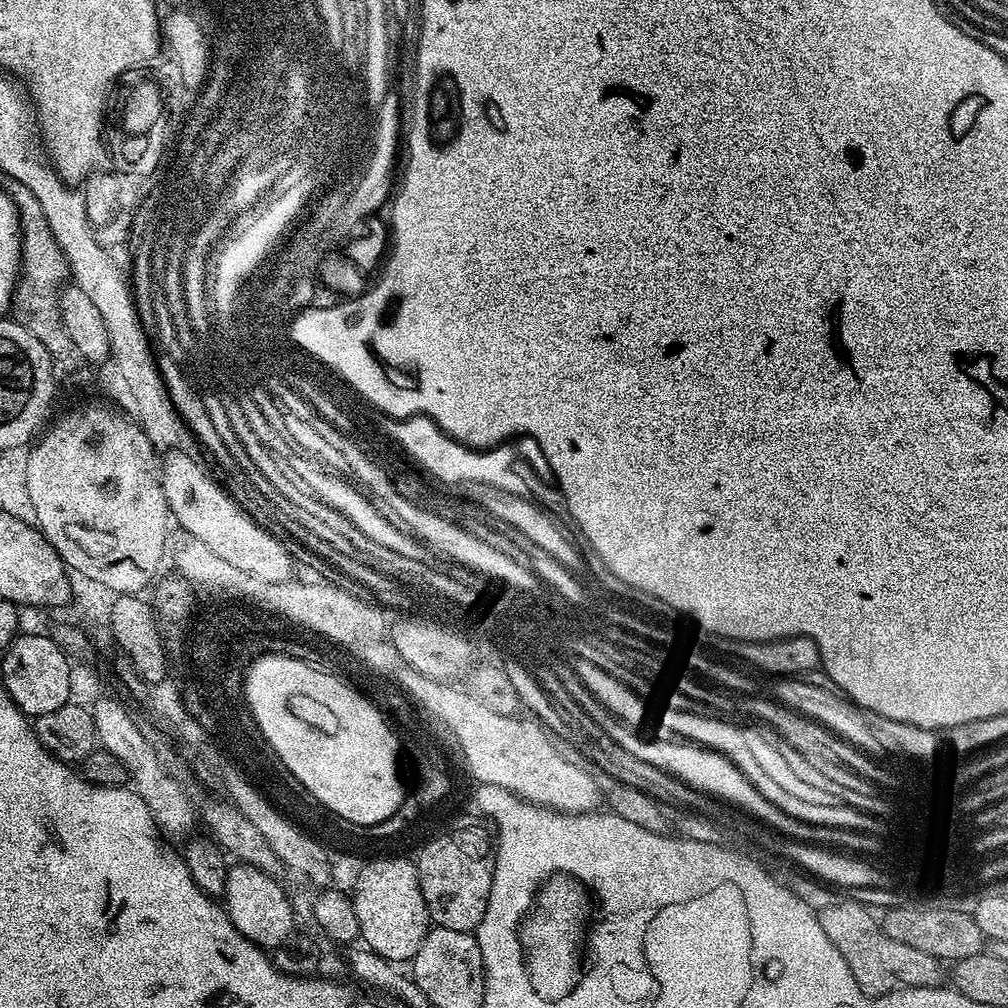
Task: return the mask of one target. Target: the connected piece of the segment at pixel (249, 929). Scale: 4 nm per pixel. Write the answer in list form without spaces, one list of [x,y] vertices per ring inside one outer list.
[[[236,862],[229,867],[222,904],[232,925],[247,940],[265,950],[273,950],[279,944],[286,943],[288,935],[294,932],[290,902],[282,885],[275,877],[254,865]]]

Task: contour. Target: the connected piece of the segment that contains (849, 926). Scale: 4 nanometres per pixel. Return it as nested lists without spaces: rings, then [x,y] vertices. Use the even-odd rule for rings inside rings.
[[[840,900],[837,904],[828,904],[819,909],[820,925],[826,932],[826,938],[834,942],[838,954],[846,958],[846,966],[854,974],[854,982],[868,997],[885,996],[900,988],[934,988],[945,979],[941,961],[930,954],[922,954],[922,950],[914,950],[914,946],[906,946],[903,942],[894,942],[884,932],[883,927],[856,900]]]

